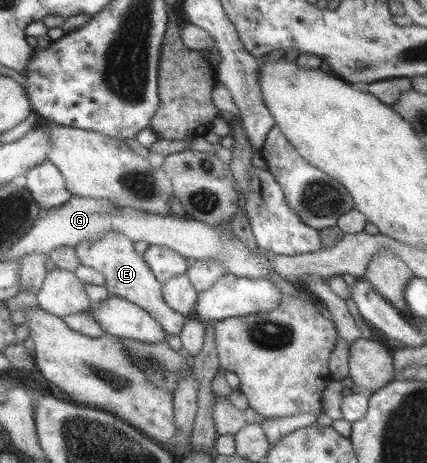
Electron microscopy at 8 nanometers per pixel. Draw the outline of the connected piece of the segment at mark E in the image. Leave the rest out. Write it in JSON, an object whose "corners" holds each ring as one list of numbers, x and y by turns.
{"corners":[[108,232,106,236,96,242,82,242,75,248,82,265,93,267,104,274,105,287,108,288,111,297,124,298,141,306,162,324,168,336,173,334,179,336,188,316,180,314,166,303,162,284,146,263,144,254,136,252,136,246,132,240,128,240,128,237,124,236,122,232]]}

